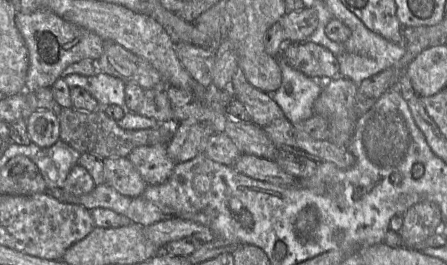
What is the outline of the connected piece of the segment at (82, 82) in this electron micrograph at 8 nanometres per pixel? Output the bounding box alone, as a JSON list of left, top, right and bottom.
[63,71,125,107]

